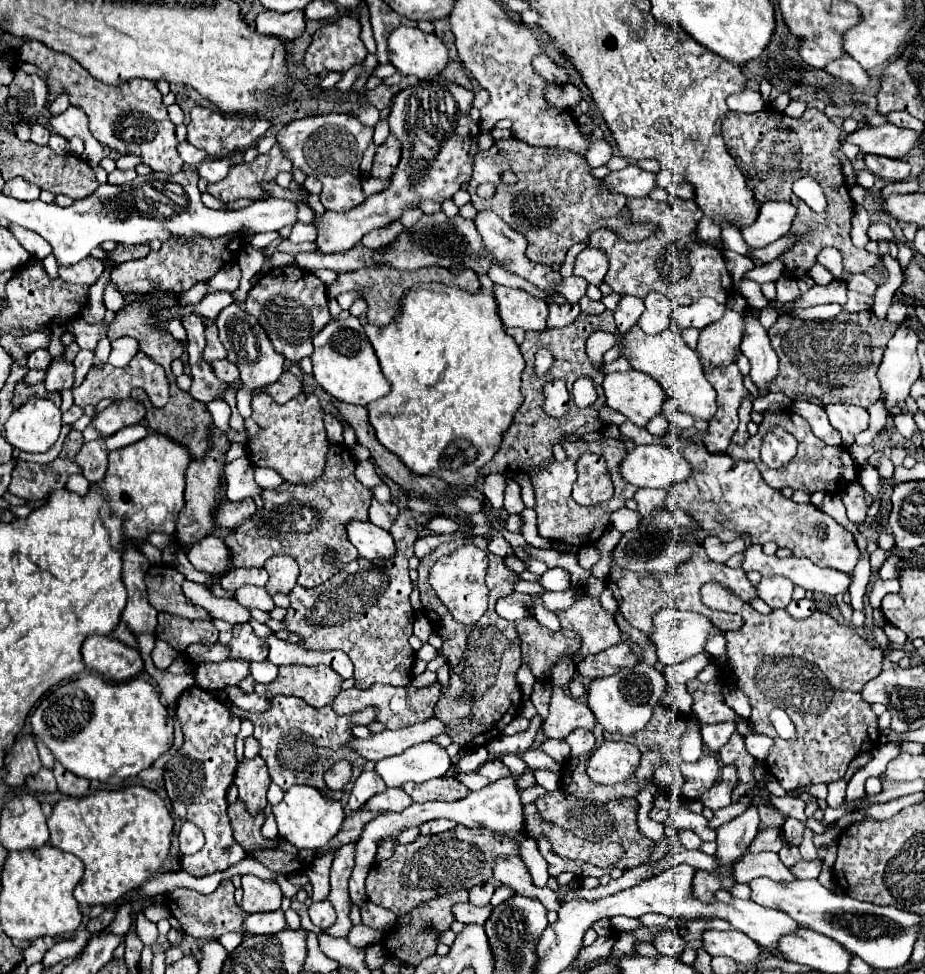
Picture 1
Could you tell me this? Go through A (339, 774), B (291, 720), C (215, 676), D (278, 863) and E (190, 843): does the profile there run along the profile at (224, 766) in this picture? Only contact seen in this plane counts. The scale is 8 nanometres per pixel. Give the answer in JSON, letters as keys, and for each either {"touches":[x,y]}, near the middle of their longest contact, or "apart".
{"A":"apart","B":{"touches":[231,710]},"C":{"touches":[202,687]},"D":{"touches":[232,833]},"E":{"touches":[202,834]}}

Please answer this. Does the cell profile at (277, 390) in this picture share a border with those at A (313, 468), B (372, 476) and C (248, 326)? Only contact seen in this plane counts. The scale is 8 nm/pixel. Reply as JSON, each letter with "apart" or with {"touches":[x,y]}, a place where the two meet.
{"A":{"touches":[277,400]},"B":"apart","C":{"touches":[275,382]}}

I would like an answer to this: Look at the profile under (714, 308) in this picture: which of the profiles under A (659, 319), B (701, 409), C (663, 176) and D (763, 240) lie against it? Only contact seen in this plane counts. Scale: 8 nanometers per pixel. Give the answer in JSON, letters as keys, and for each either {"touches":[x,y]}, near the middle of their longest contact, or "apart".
{"A":{"touches":[670,317]},"B":{"touches":[675,331]},"C":"apart","D":"apart"}

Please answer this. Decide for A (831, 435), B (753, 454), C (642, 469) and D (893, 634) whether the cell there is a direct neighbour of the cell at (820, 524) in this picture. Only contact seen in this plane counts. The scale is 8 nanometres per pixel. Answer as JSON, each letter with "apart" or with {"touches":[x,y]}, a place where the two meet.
{"A":"apart","B":{"touches":[757,469]},"C":{"touches":[685,459]},"D":"apart"}

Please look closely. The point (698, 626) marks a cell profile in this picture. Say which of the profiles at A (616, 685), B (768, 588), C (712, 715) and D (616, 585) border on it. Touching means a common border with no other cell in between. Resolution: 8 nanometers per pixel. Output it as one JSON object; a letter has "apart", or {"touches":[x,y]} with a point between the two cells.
{"A":{"touches":[654,647]},"B":"apart","C":"apart","D":{"touches":[683,610]}}

